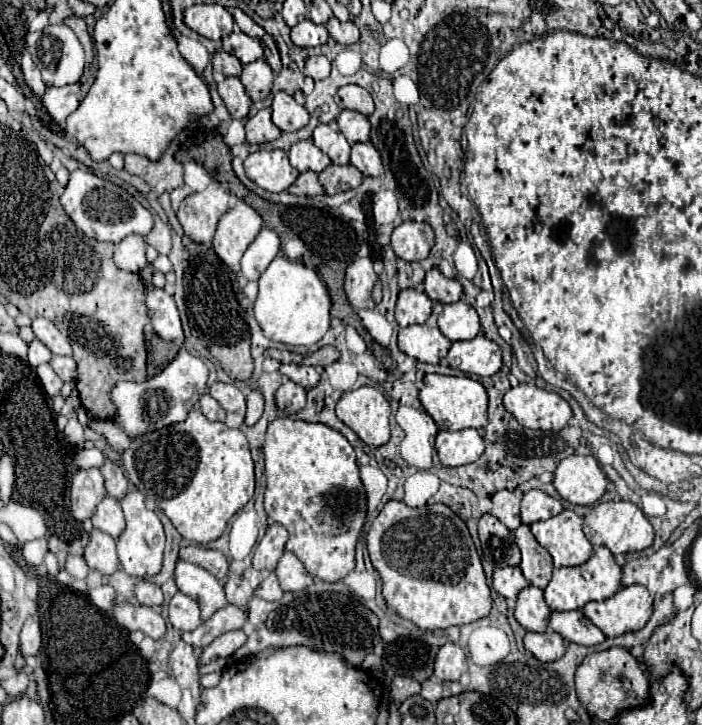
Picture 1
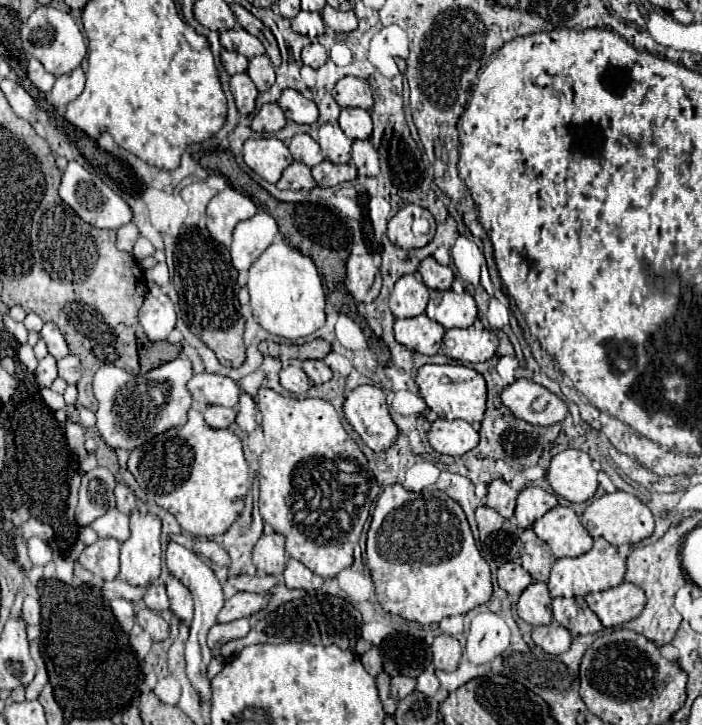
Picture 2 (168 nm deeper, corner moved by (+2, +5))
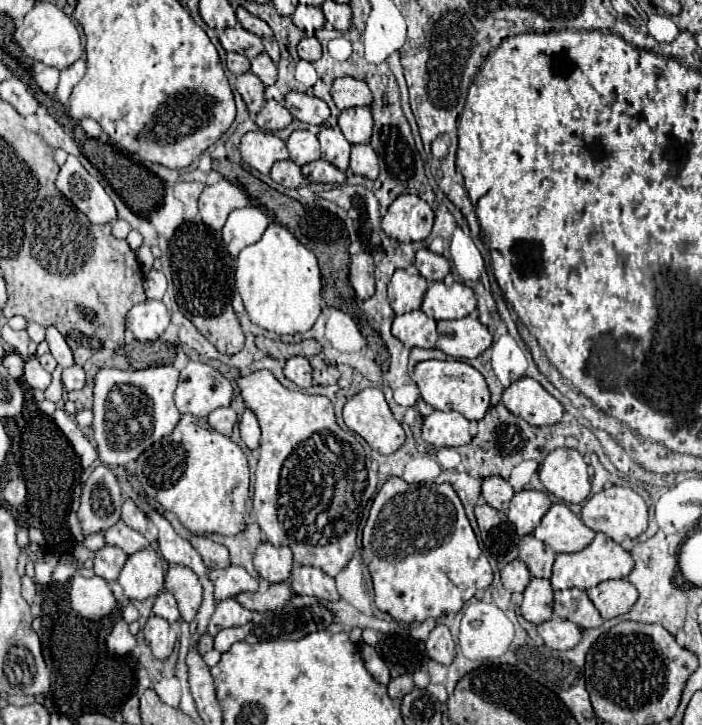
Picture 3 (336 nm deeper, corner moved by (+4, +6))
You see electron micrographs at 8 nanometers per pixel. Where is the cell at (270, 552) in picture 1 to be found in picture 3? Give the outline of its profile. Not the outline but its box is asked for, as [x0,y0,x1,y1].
[253,542,293,582]

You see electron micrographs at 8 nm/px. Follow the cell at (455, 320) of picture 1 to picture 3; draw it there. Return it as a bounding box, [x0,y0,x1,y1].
[421,282,477,320]

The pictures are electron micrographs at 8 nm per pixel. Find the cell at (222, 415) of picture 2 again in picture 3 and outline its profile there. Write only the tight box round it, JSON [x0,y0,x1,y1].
[207,408,237,436]

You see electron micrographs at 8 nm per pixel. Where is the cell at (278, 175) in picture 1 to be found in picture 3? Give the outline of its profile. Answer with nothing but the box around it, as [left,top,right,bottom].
[239,132,289,174]

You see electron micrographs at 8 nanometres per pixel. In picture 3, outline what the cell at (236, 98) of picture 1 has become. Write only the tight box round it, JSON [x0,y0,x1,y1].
[237,72,265,116]

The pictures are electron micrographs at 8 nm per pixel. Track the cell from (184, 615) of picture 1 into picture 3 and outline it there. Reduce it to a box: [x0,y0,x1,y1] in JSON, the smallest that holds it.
[165,564,203,622]

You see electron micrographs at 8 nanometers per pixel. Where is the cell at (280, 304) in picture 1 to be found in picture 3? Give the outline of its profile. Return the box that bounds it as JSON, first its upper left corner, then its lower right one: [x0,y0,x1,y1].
[235,222,321,334]

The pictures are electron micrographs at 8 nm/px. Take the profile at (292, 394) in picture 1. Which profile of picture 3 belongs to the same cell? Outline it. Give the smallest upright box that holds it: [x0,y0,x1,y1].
[283,356,313,388]

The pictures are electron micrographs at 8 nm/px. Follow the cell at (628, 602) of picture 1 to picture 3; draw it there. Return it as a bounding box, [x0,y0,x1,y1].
[587,580,637,620]

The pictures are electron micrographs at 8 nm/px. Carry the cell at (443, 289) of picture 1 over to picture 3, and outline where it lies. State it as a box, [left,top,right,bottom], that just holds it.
[415,248,449,280]

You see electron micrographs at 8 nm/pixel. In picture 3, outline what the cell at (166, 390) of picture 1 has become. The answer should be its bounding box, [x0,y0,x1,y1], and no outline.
[91,366,181,466]

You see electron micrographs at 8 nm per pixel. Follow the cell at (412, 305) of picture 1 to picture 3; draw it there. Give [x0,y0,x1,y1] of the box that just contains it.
[389,270,427,314]

